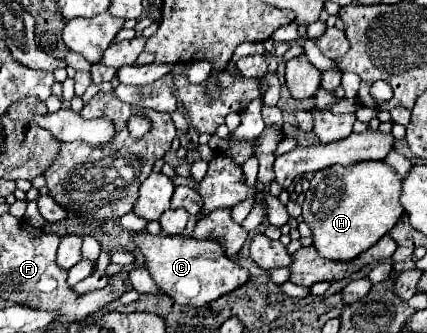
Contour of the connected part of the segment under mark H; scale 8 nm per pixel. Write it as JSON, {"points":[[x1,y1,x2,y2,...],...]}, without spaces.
{"points":[[363,161,349,167,333,165,333,167,317,171,309,183,311,187,305,193,305,201,303,201,303,219,313,231,315,249,319,251,319,255,327,259,333,259,333,261,355,259,359,253,373,247,385,233,389,233,389,229,403,215,403,207,399,201,401,179,397,177,397,171,385,161]]}

